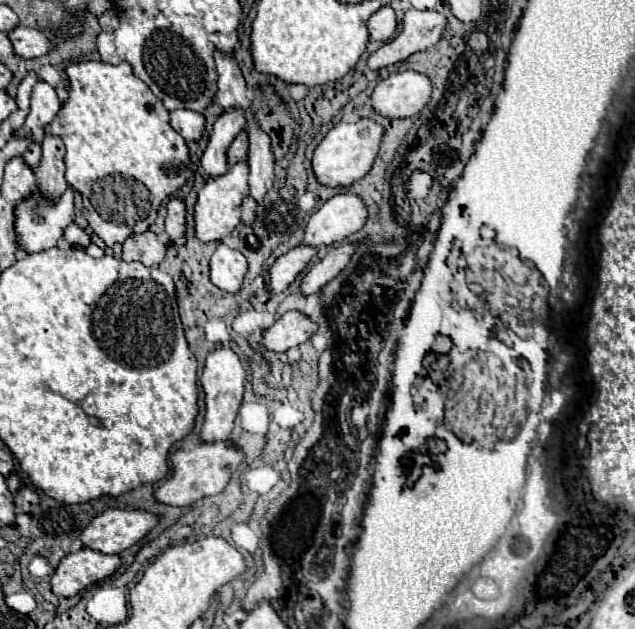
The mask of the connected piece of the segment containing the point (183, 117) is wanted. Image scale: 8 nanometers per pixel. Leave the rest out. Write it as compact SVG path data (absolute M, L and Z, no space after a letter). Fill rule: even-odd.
M176 109L170 113L172 127L186 139L186 141L200 141L204 133L204 115L190 113L188 109Z

